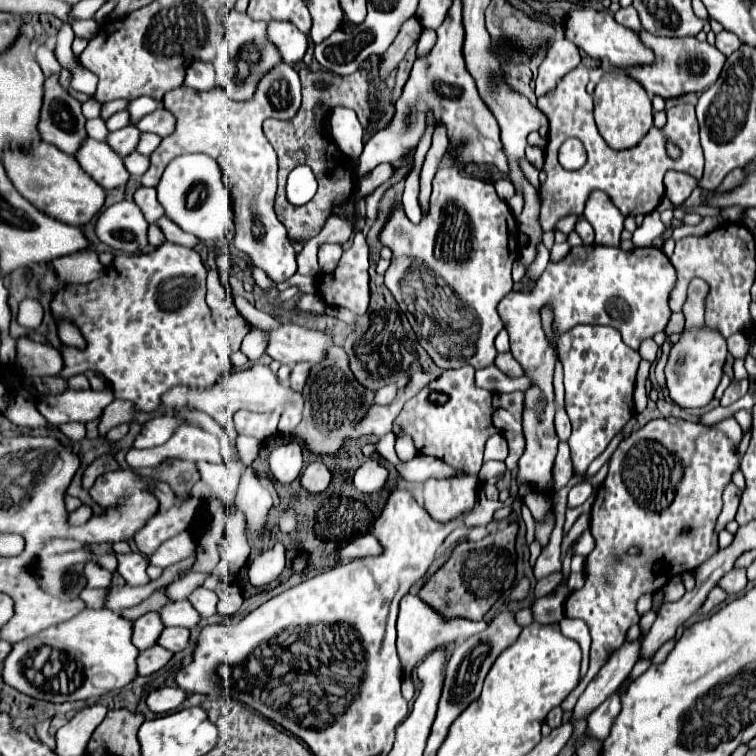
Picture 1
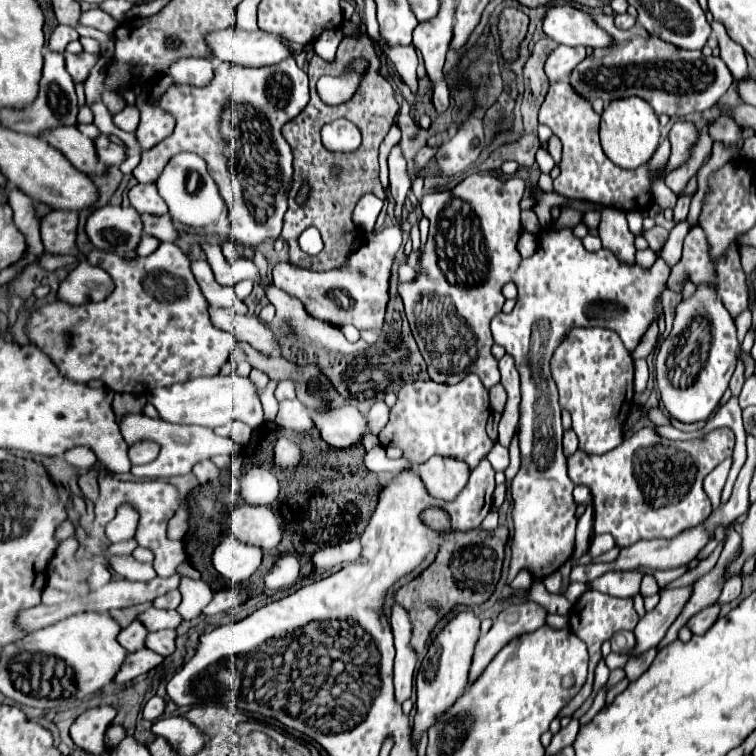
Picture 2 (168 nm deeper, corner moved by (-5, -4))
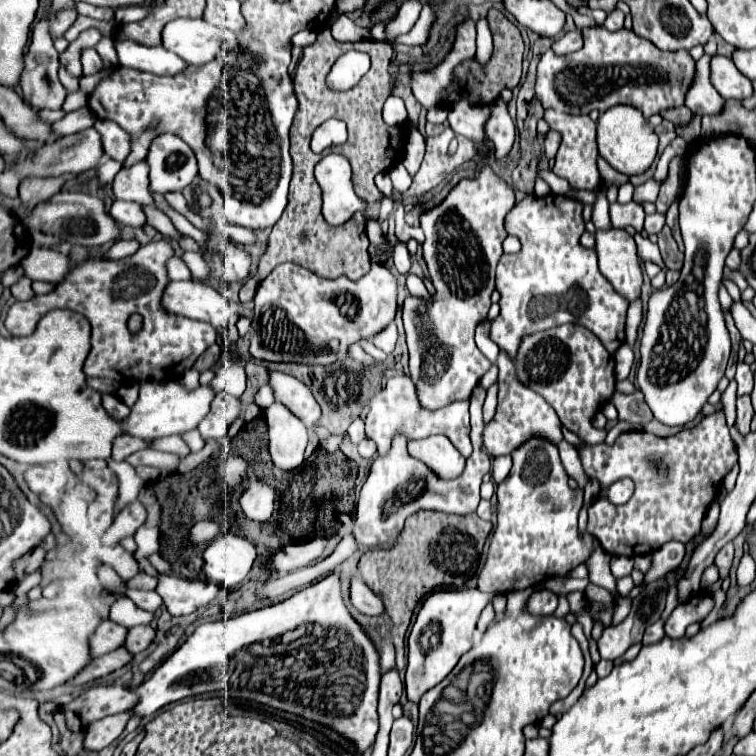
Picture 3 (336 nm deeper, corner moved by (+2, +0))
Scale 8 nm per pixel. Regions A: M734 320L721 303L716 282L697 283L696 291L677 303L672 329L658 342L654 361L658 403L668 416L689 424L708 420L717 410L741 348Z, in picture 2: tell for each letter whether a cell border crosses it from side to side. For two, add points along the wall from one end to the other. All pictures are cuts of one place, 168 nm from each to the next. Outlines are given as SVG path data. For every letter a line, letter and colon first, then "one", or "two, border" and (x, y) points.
A: one

